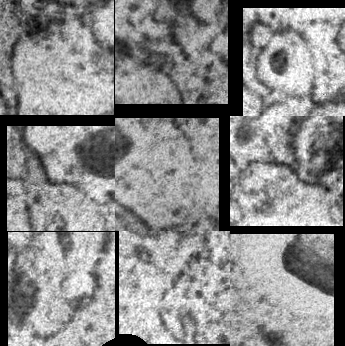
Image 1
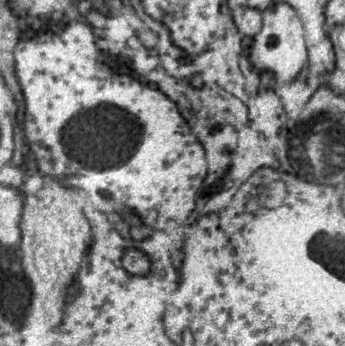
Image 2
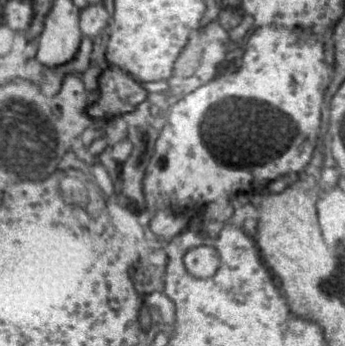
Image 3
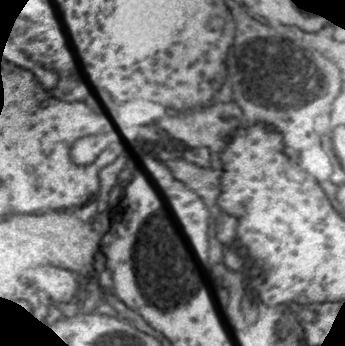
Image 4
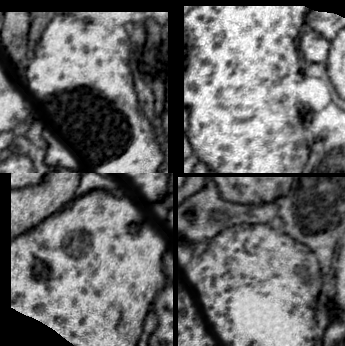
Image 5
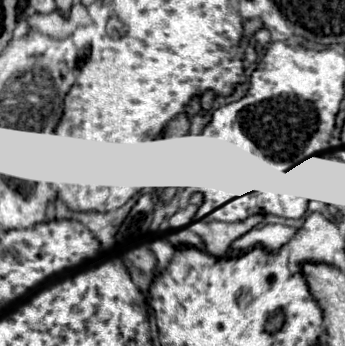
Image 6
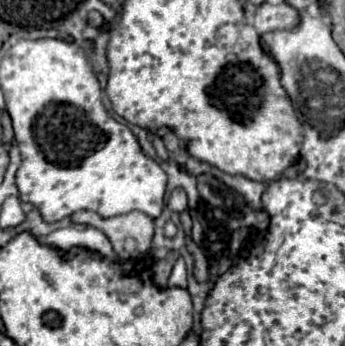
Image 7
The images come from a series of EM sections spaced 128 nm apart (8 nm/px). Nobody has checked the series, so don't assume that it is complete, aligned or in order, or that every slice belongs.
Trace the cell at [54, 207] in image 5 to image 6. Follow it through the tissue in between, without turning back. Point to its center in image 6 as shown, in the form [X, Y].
[330, 288]

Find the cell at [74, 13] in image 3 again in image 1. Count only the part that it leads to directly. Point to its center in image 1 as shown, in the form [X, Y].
[285, 67]

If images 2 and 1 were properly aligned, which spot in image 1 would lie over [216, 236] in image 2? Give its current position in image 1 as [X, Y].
[224, 243]

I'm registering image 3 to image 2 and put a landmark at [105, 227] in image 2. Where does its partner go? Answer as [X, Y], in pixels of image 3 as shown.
[231, 223]

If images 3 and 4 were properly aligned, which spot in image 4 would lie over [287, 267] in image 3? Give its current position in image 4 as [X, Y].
[39, 223]

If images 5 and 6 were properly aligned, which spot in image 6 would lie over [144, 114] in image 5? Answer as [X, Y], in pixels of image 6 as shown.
[227, 89]

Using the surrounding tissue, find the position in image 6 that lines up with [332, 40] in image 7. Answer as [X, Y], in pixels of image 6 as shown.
[21, 40]

